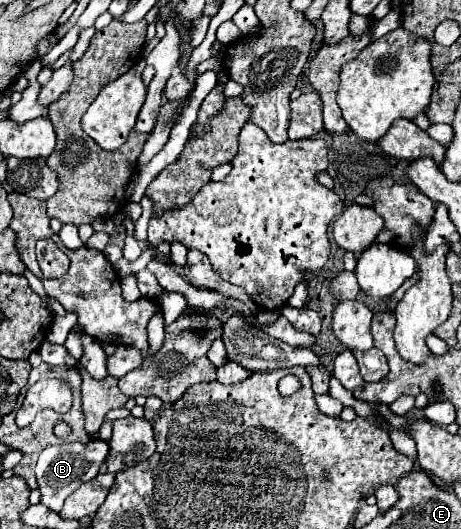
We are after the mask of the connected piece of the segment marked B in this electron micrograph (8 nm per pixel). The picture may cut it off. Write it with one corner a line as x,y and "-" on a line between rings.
92,439
88,445
80,443
62,443
62,445
52,445
44,449
38,457
36,465
36,475
40,481
40,493
42,493
42,505
50,507
52,511
60,511
64,507
64,501
86,481
94,479
100,471
100,467
106,463
110,455
108,443
100,439

